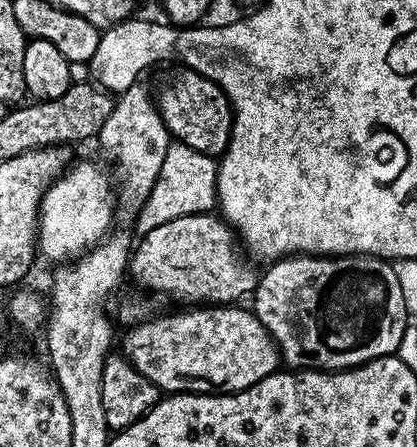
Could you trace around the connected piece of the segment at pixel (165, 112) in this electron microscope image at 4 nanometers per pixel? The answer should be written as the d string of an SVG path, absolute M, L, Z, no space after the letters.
M182 71L175 89L162 89L156 93L156 104L175 142L182 142L215 159L221 158L226 152L230 142L234 114L225 91L212 79L193 77L189 72Z

